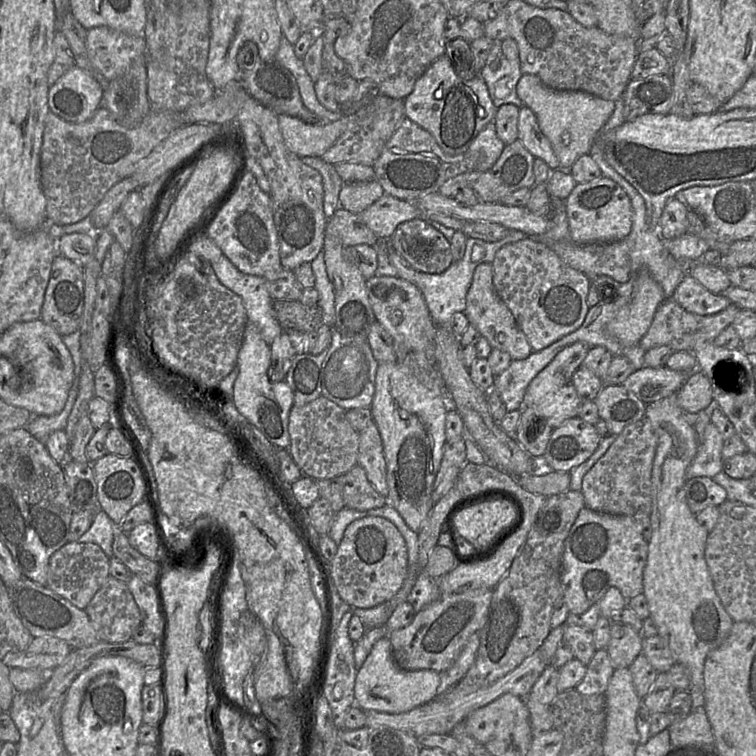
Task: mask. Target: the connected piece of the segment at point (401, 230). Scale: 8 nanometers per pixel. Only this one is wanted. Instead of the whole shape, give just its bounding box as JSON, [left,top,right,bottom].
[389,217,454,274]

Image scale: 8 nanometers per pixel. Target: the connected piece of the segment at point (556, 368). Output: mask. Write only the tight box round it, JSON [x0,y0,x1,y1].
[521,342,590,429]

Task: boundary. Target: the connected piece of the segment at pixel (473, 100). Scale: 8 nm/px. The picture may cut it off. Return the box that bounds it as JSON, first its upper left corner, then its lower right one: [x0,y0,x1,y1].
[404,55,498,156]

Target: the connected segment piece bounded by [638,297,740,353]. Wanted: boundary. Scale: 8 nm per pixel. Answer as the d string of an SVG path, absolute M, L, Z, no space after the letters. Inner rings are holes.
M673 297L664 299L657 308L647 333L642 337L638 345L645 352L654 347L669 346L675 352L687 351L694 353L695 348L699 348L701 344L713 341L722 330L730 326L739 310L740 308L732 303L729 307L716 314L698 315L685 310Z

